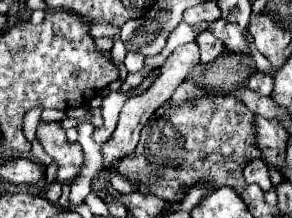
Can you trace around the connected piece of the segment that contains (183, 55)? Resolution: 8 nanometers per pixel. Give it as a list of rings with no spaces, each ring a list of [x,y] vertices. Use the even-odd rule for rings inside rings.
[[[189,42],[189,44],[183,44],[183,46],[175,48],[175,52],[173,52],[173,54],[165,60],[165,64],[161,66],[161,72],[159,72],[159,76],[155,78],[155,82],[153,82],[141,96],[133,96],[133,98],[129,98],[129,100],[125,102],[125,106],[123,106],[123,110],[121,110],[121,114],[119,114],[119,122],[117,122],[117,128],[115,128],[113,136],[103,144],[103,158],[105,158],[103,164],[105,164],[105,168],[111,168],[111,166],[113,166],[113,160],[123,158],[123,156],[127,156],[127,154],[131,154],[131,152],[135,150],[135,146],[137,146],[137,142],[139,142],[139,132],[141,132],[141,128],[145,126],[145,122],[151,118],[151,114],[153,114],[159,106],[163,106],[163,104],[171,98],[173,90],[187,78],[187,74],[189,74],[197,64],[199,64],[197,42]]]

